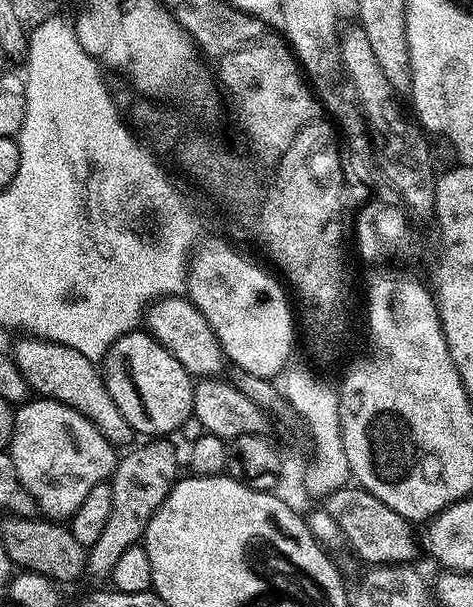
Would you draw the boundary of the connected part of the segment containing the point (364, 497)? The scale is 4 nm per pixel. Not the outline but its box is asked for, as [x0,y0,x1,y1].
[324,485,419,566]

